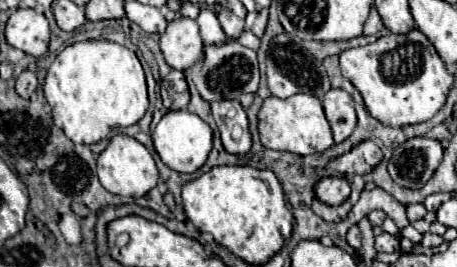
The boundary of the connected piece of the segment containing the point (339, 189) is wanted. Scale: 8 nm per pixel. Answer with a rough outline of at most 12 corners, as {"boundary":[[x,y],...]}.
{"boundary":[[321,178],[315,198],[337,206],[349,198],[345,178]]}

